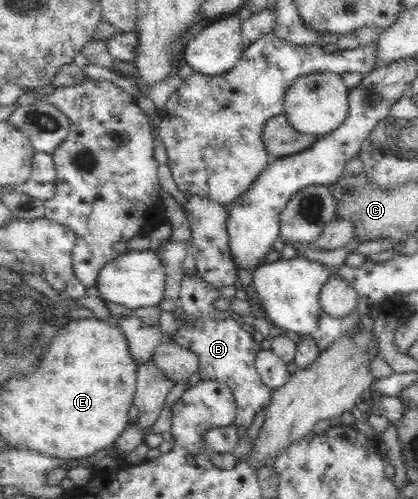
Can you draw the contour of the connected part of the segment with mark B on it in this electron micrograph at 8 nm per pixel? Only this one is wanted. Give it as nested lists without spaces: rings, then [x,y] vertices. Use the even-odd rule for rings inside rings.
[[[184,272],[182,287],[180,287],[181,309],[185,315],[185,322],[172,335],[174,342],[190,349],[198,355],[198,373],[202,380],[218,380],[228,384],[236,400],[237,413],[234,417],[234,426],[242,425],[248,429],[256,412],[267,405],[271,400],[272,389],[259,376],[255,366],[260,346],[253,339],[250,332],[244,330],[231,317],[221,320],[214,319],[217,312],[214,301],[220,299],[220,289],[208,285],[202,278],[190,276]]]

